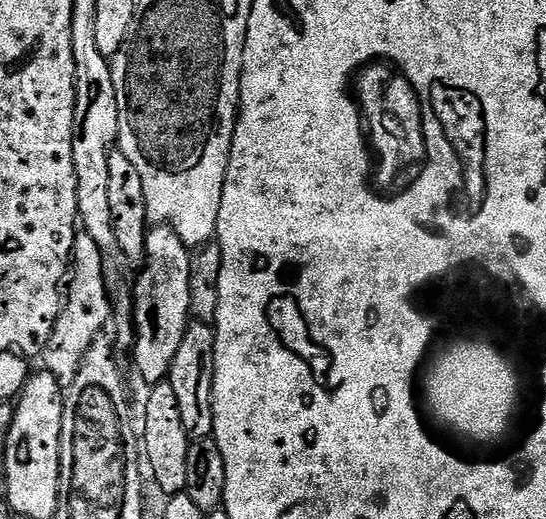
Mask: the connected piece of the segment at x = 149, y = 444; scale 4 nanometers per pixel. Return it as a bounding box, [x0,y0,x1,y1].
[141,379,191,495]

